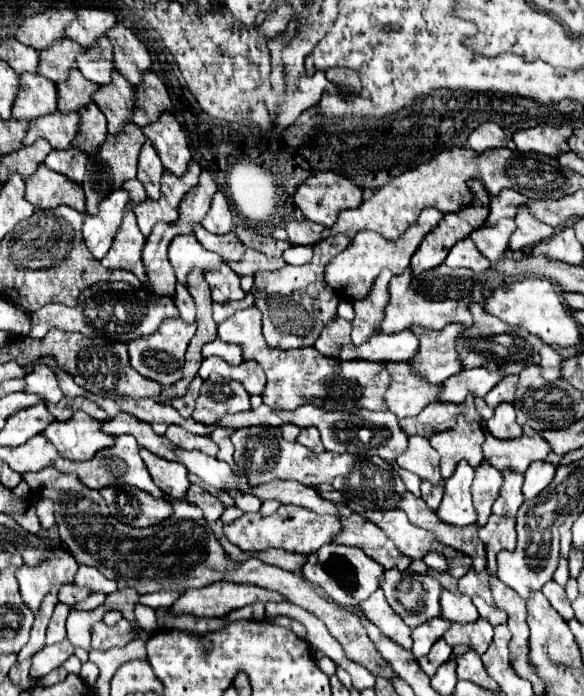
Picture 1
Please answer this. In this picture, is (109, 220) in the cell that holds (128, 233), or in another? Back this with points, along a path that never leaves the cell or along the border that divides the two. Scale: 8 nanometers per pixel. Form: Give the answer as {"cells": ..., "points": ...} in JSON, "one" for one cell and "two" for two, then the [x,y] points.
{"cells":"two","points":[[101,261],[108,254],[108,251],[112,246],[113,238],[116,236],[117,230],[120,228],[125,208],[127,206],[131,206]]}

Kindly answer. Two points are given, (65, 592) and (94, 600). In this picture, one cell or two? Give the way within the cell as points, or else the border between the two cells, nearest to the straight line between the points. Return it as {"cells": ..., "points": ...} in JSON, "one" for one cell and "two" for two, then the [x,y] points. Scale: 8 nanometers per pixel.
{"cells":"two","points":[[73,609],[80,601],[83,601],[84,599],[86,599],[86,597],[89,597],[93,592]]}

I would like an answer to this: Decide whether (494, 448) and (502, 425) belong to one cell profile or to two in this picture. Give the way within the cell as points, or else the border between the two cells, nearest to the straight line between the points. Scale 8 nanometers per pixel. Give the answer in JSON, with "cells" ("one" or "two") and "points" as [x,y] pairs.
{"cells":"two","points":[[485,426],[487,426],[488,431],[494,437],[509,439],[520,437],[523,433],[523,425]]}

